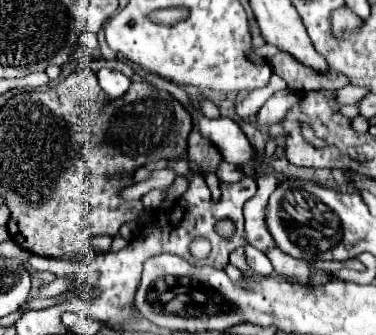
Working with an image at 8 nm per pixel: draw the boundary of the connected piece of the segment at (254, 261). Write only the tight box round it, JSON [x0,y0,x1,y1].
[244,246,274,276]

